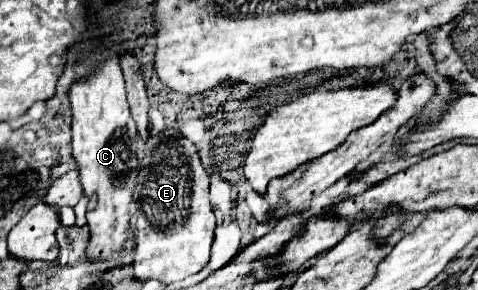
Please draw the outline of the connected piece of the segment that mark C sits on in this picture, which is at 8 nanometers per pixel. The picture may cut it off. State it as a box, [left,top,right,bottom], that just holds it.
[69,60,141,260]

